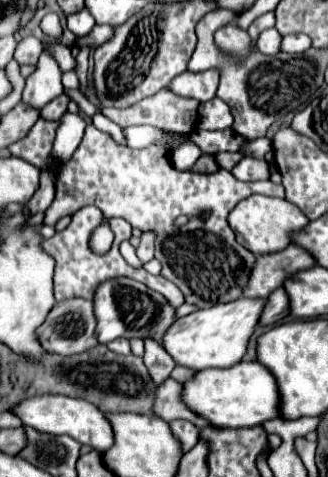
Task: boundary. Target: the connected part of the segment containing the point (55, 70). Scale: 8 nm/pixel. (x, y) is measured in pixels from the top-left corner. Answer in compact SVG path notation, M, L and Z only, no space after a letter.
M43 52L37 62L37 70L27 78L21 102L43 110L43 106L47 106L47 102L57 98L61 92L61 70L57 62L47 52Z

